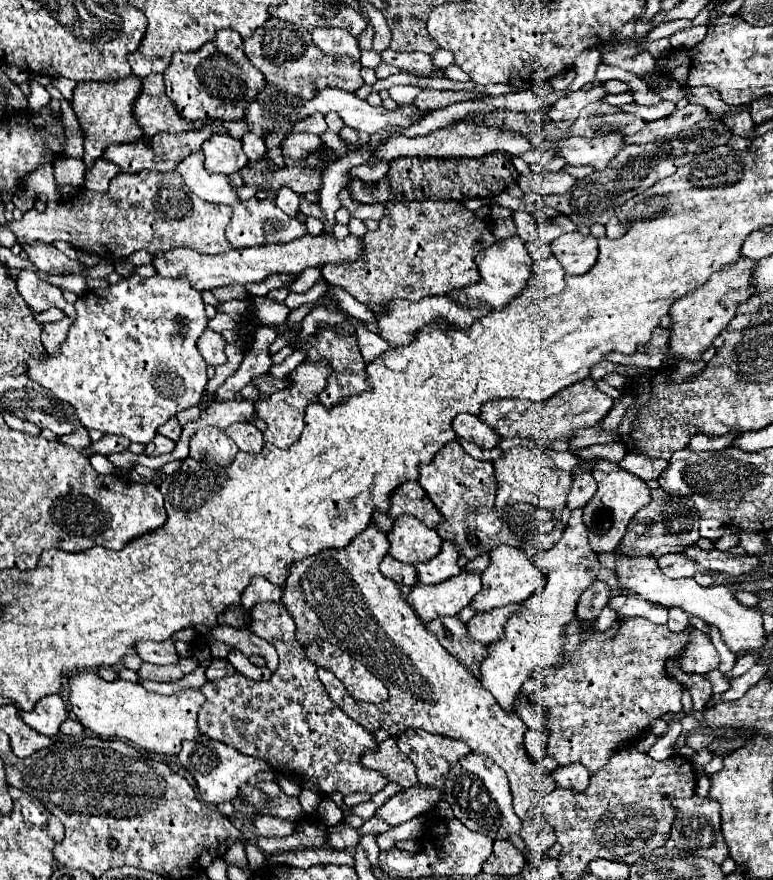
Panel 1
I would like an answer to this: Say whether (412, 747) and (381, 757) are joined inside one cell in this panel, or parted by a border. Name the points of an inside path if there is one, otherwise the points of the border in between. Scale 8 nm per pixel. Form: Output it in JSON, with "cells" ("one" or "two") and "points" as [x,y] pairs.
{"cells":"two","points":[[396,738],[399,749],[405,755],[407,755],[407,757],[409,757],[409,759],[413,762],[413,765],[415,765],[418,782]]}

